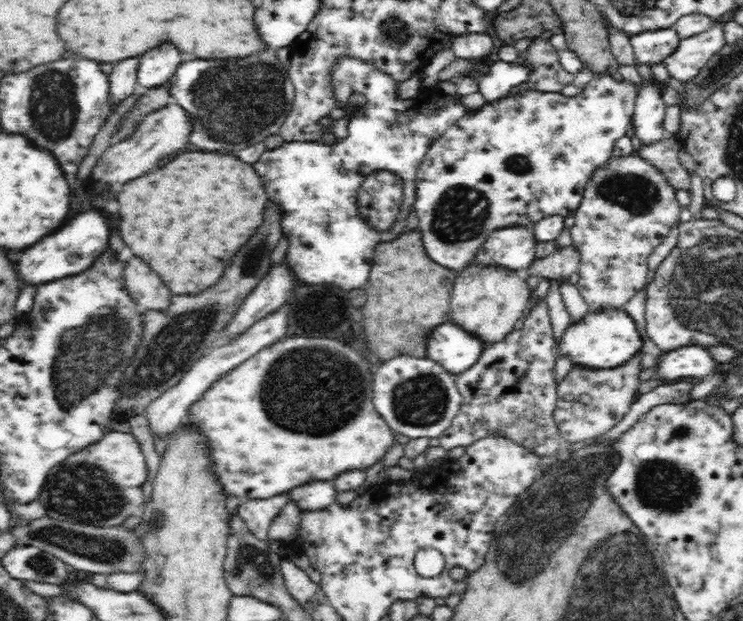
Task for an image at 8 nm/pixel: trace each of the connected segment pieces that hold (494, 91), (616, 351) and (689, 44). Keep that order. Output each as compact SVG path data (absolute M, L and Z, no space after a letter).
M521 52L514 60L498 58L488 74L477 79L479 91L486 96L489 103L506 98L511 88L524 82L528 83L534 76L536 68L528 62L526 56L526 52Z
M623 309L589 310L578 320L570 319L559 335L554 336L557 358L566 358L584 370L618 368L626 364L640 346L634 322Z
M719 21L710 30L681 38L678 44L666 53L659 62L664 64L666 72L680 81L695 75L697 70L707 61L707 58L724 41L722 24Z

